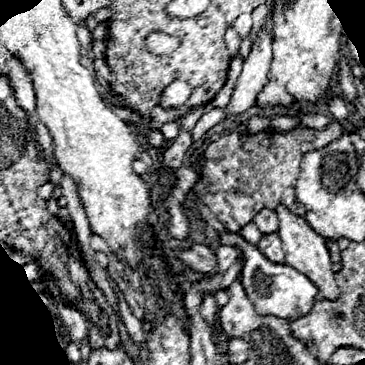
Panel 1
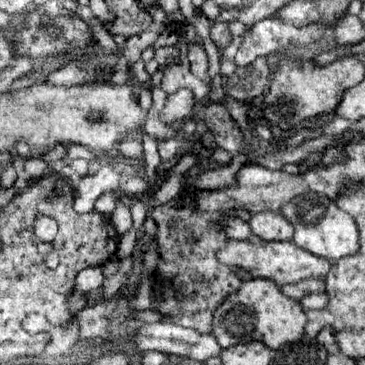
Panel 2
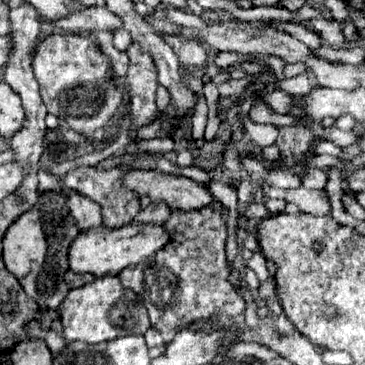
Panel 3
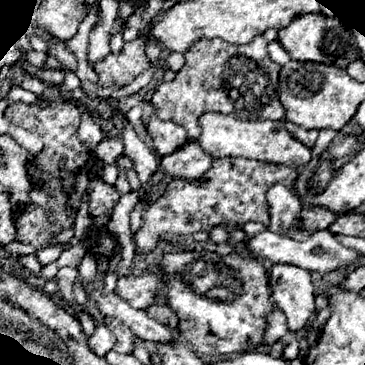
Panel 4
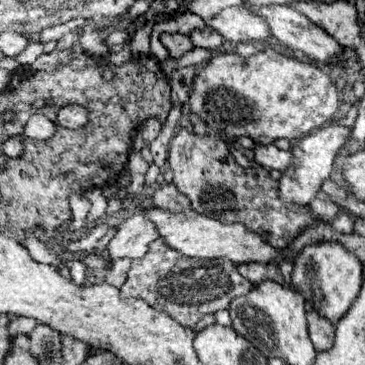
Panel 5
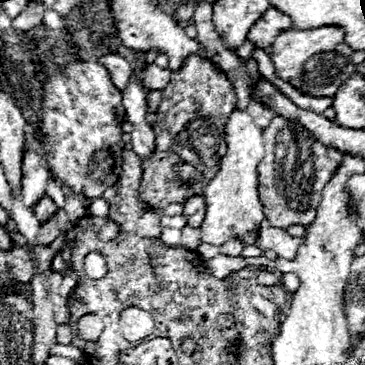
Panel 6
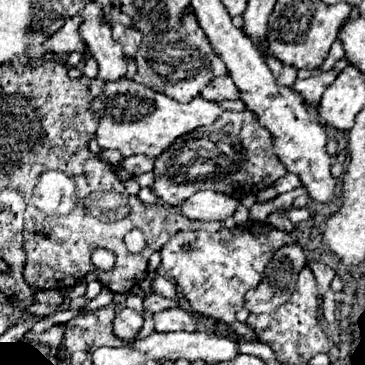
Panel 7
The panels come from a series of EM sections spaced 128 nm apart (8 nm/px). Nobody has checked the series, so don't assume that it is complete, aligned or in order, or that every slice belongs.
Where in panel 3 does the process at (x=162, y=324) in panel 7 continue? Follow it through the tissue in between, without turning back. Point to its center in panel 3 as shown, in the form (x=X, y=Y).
(x=50, y=4)

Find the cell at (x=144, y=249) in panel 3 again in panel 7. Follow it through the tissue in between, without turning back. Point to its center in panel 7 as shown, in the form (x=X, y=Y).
(x=135, y=118)

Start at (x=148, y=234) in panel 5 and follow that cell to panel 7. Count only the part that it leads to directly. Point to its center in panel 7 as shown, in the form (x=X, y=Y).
(x=111, y=57)

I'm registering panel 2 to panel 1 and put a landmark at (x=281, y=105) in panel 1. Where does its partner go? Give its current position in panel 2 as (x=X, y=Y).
(x=158, y=299)

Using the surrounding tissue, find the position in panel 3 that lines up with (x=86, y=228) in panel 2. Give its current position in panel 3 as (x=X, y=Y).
(x=280, y=218)

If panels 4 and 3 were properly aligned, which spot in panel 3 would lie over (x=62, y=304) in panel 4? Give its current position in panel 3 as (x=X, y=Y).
(x=214, y=4)

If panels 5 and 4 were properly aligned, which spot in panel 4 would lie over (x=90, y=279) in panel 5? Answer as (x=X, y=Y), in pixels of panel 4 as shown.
(x=140, y=52)

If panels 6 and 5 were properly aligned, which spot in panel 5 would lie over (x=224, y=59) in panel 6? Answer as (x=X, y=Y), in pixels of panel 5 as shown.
(x=295, y=251)

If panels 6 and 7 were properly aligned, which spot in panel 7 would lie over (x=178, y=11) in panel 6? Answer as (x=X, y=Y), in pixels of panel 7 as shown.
(x=351, y=165)

